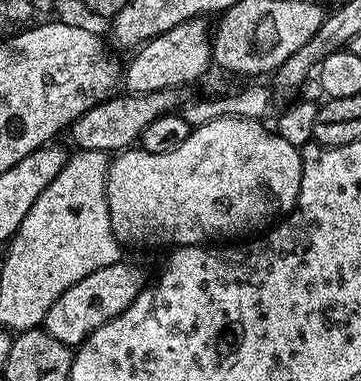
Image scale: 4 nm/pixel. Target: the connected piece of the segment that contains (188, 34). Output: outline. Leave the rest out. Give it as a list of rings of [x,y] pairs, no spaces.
[[[195,17],[162,35],[152,37],[131,54],[132,62],[122,73],[122,85],[129,94],[149,93],[163,89],[179,90],[180,85],[196,81],[212,65],[210,25],[204,17]]]

